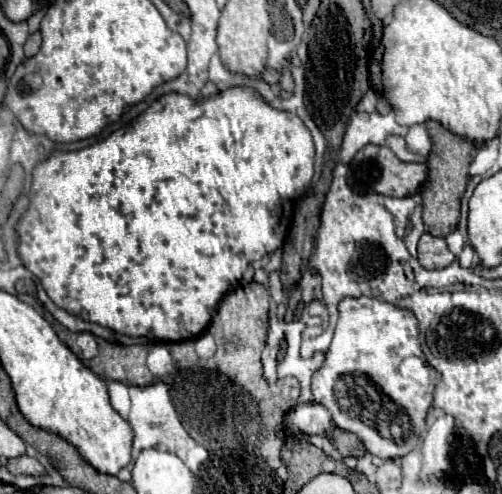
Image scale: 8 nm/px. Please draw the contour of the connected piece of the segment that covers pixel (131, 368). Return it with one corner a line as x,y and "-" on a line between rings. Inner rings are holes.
98,338
100,352
84,364
104,380
120,380
130,386
146,386
152,382
146,368
148,346
122,346

